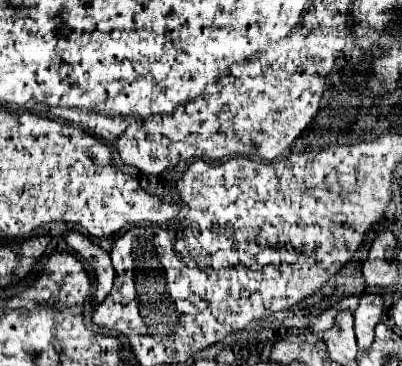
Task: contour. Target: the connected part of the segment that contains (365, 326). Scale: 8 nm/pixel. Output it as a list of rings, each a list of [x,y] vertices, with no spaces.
[[[364,294],[354,310],[354,332],[358,338],[358,346],[368,350],[374,338],[374,326],[380,322],[380,314],[384,310],[380,294]]]

